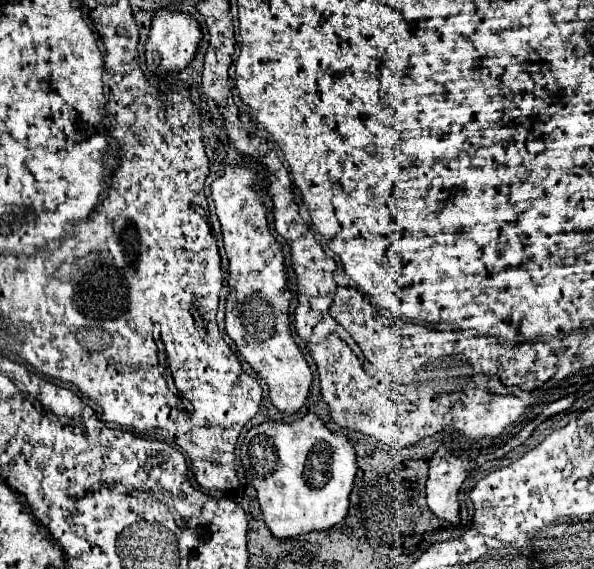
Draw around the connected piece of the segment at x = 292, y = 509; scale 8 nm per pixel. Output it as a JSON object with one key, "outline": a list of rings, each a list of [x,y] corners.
{"outline":[[[307,412],[301,420],[295,422],[269,420],[253,426],[241,444],[241,462],[245,476],[257,490],[267,528],[277,538],[295,538],[313,530],[329,530],[347,516],[349,494],[357,474],[355,458],[357,454],[351,440],[341,432],[329,430],[315,412]]]}

